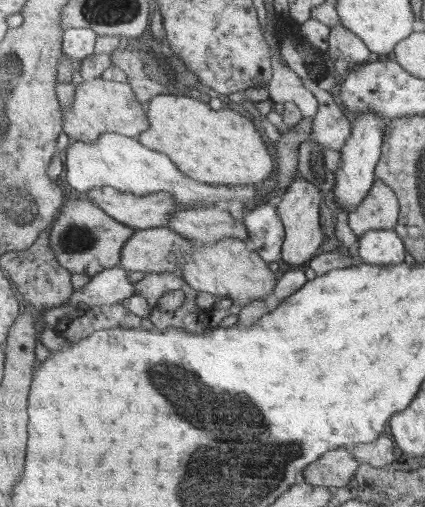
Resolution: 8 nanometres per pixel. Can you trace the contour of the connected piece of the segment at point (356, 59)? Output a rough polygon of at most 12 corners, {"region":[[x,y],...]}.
{"region":[[343,25],[331,28],[328,54],[360,64],[375,58]]}

